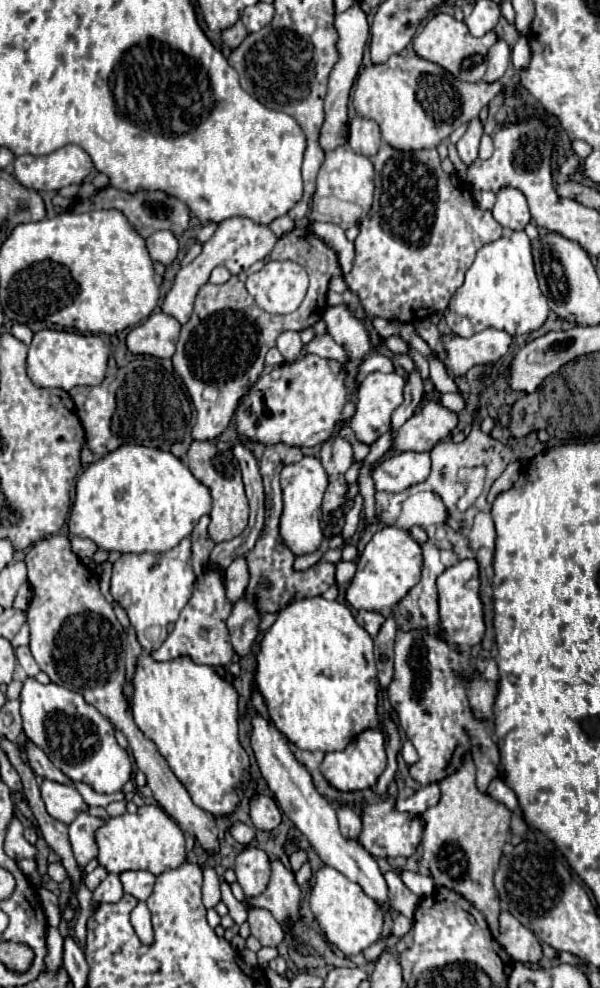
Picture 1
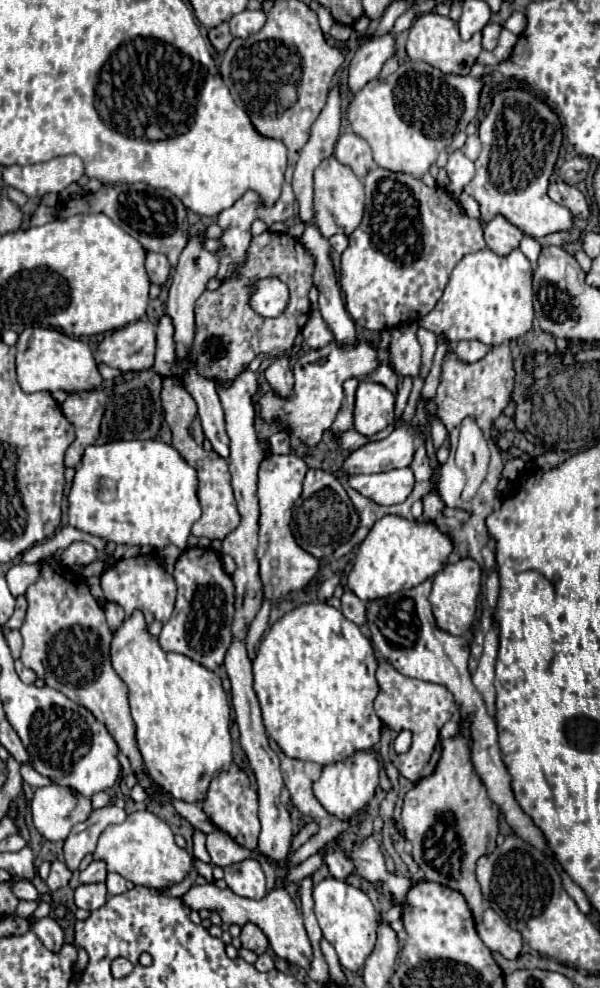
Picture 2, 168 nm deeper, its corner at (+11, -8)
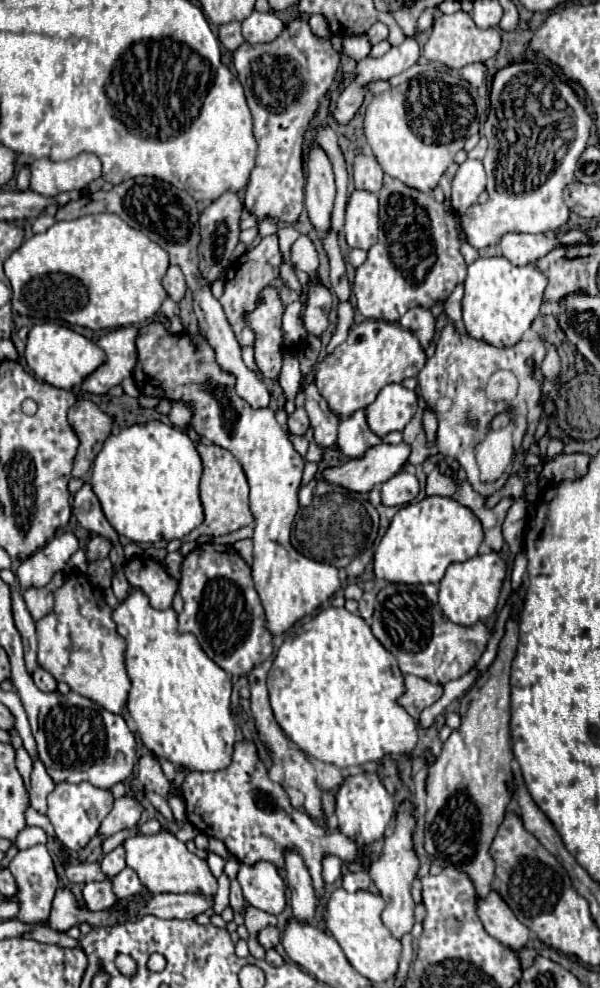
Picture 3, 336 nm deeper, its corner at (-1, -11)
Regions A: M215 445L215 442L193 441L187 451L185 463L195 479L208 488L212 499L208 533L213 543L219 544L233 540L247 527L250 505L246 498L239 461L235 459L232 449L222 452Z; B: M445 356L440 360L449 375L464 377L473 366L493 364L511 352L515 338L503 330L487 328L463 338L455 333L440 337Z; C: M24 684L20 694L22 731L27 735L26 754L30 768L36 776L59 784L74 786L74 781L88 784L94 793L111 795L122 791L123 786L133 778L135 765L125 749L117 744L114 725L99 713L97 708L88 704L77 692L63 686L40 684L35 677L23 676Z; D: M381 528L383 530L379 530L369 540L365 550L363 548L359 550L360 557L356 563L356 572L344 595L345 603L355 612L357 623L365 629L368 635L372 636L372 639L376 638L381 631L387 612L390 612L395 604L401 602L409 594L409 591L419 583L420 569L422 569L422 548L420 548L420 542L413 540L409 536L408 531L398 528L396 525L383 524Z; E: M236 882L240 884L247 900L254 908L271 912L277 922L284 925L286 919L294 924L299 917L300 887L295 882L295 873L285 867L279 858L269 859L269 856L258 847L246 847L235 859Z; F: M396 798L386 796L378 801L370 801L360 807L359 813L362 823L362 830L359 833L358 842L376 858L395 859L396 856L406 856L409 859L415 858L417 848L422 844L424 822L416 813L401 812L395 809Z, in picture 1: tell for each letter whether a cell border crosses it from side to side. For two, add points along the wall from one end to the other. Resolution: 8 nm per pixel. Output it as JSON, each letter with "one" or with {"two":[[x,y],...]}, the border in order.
{"A":"one","B":"one","C":{"two":[[28,738],[50,760],[73,781]]},"D":{"two":[[355,612],[357,610],[365,610],[383,612],[385,614]]},"E":{"two":[[270,859],[268,884],[263,891],[249,899]]},"F":"one"}

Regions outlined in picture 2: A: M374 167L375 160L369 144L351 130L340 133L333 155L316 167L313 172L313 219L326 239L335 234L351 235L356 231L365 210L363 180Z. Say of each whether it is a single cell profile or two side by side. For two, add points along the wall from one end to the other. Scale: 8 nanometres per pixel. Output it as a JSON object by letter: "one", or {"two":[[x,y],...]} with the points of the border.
{"A":{"two":[[333,154],[348,167],[362,181]]}}

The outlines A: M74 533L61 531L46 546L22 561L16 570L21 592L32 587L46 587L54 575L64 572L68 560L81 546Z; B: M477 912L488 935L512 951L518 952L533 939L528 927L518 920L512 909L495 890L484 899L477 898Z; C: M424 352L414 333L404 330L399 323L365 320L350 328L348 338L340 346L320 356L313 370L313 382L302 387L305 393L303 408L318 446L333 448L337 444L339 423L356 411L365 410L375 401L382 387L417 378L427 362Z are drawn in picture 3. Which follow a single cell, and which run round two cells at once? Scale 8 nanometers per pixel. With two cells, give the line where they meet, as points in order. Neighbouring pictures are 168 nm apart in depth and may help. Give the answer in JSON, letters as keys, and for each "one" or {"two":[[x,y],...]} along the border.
{"A":"one","B":"one","C":{"two":[[312,383],[327,406],[341,421]]}}

